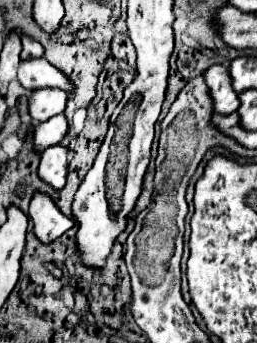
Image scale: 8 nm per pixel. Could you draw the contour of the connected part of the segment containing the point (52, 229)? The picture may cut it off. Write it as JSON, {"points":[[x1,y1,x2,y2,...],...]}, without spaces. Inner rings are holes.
{"points":[[33,193,29,205,29,217,33,221,35,235,43,243,55,241,57,237,61,237,65,231,73,227,73,219,65,217,59,205,53,201,53,197,47,193]]}

